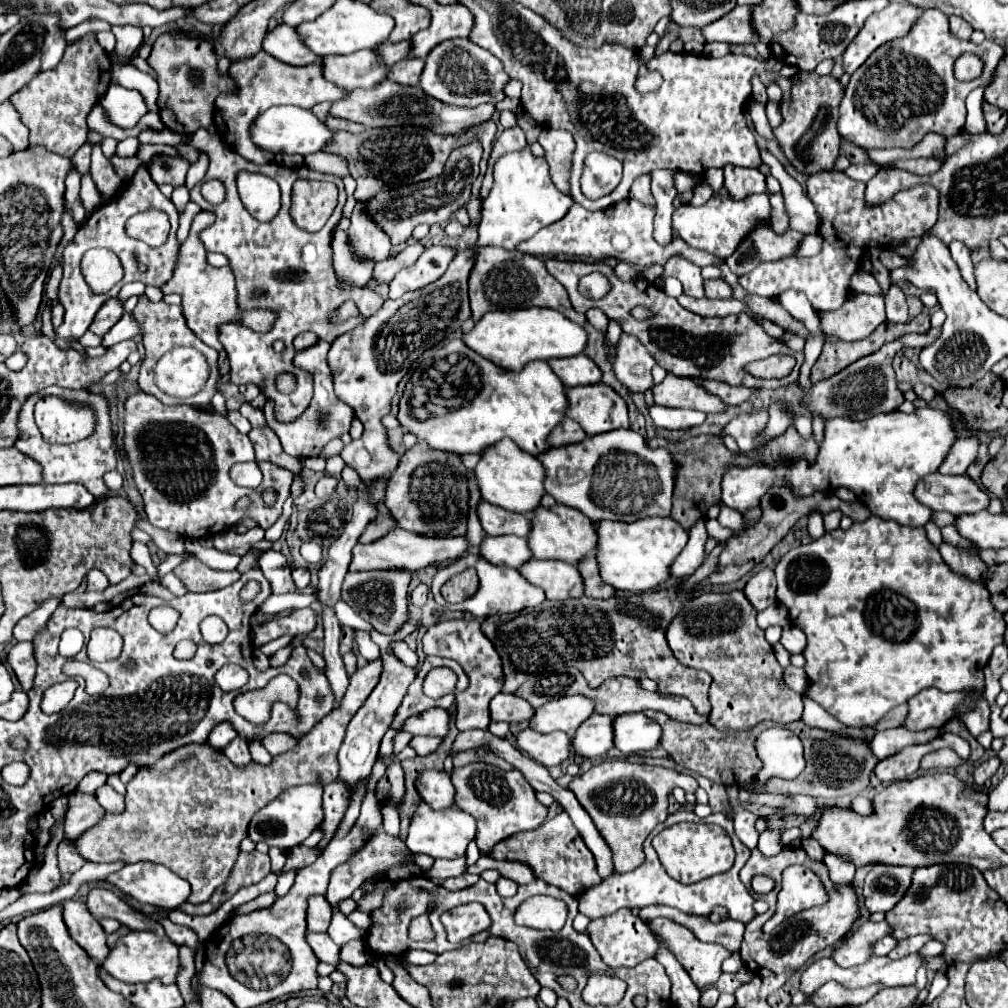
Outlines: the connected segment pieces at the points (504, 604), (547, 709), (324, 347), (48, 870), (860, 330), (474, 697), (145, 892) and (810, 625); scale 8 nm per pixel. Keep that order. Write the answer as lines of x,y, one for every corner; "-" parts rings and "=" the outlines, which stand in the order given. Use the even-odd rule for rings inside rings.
463,555
451,563
441,563
437,567
437,573
433,577
433,585
431,585
431,591
433,591
433,597
435,597
435,603
441,605
443,609
449,609
449,611
463,611
463,613
471,613
473,617
491,617
491,615
501,615
501,613
519,613
527,607
535,607
543,601
543,589
531,585
517,569
509,569
509,567
497,567
497,565
491,565
489,561
485,561
483,557
479,555
-
465,567
475,567
477,569
477,575
479,575
479,589
473,597
467,597
465,601
457,603
457,605
451,605
447,603
439,589
441,585
453,577
455,573
461,573
=
581,695
561,697
535,709
529,727
539,733
563,731
573,735
577,731
577,725
581,725
581,721
585,721
591,713
593,713
593,701
589,701
589,697
=
319,339
315,345
299,351
295,355
295,359
293,359
293,363
297,367
301,367
303,371
313,375
313,387
315,387
311,405
305,409
305,413
301,417
297,417
297,421
293,421
293,423
279,423
273,417
273,401
267,400
264,406
267,425
279,437
283,451
293,455
293,457
297,457
297,459
317,457
327,441
331,441
333,437
339,437
341,433
349,431
349,423
351,423
351,417
353,417
353,409
349,409
349,405
337,401
337,397
333,393
333,381
331,381
331,373
329,373
329,367
327,367
327,351
329,351
329,343
=
55,821
53,827
49,829
51,833
51,841
45,847
45,861
41,865
41,869
35,875
29,875
23,883
21,889
17,889
21,895
29,895
29,893
47,893
53,891
59,881
61,881
61,871
57,867
57,847
61,843
61,839
65,837
63,833
63,823
=
853,295
839,309
819,313
821,331
843,341
859,341
873,333
883,321
885,305
881,295
=
459,619
459,621
439,621
423,635
423,651
427,655
439,655
455,659
469,677
469,687
463,693
457,693
457,717
455,725
459,731
467,729
487,729
489,725
489,701
501,693
503,687
503,667
493,643
483,635
481,623
477,619
=
139,861
139,863
133,863
133,865
125,865
121,871
111,873
107,877
107,881
113,887
117,887
119,891
123,891
125,895
133,897
135,901
139,901
143,905
161,907
161,909
177,909
181,903
187,901
187,897
191,893
187,881
183,881
169,867
159,865
159,863
151,863
151,861
=
869,517
861,523
853,523
849,531
835,529
833,533
825,533
821,539
815,539
809,545
801,545
791,549
781,557
775,567
777,575
777,599
789,609
789,621
799,627
807,635
807,647
803,649
805,657
805,673
809,675
809,687
805,697
817,701
829,715
841,721
847,727
871,727
877,723
889,709
907,703
909,697
919,693
925,687
937,687
941,691
959,691
959,689
983,689
983,667
991,657
995,645
1003,645
1005,621
999,611
989,603
989,591
985,585
977,585
957,577
943,563
939,551
927,541
925,528
904,527
895,521
883,521
879,517

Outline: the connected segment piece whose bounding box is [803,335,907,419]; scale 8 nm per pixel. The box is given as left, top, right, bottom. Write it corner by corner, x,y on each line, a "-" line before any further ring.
905,335
899,337
897,341
885,343
879,351
855,361
853,365
845,367
841,373
819,381
817,385
813,385
811,395
805,397
803,401
807,405
809,411
821,413
825,419
829,417
849,417
849,419
865,419
877,413
891,413
895,409
899,409
899,405
903,403
903,393
897,387
897,377
893,373
893,357
895,353
907,345

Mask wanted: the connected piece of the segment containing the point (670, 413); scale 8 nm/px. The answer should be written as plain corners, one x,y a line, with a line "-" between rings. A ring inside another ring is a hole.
647,405
649,417
657,427
667,430
688,429
699,426
705,421
705,415
691,409
667,409
657,405

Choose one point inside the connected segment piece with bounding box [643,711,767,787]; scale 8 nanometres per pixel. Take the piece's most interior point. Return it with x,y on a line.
722,757

